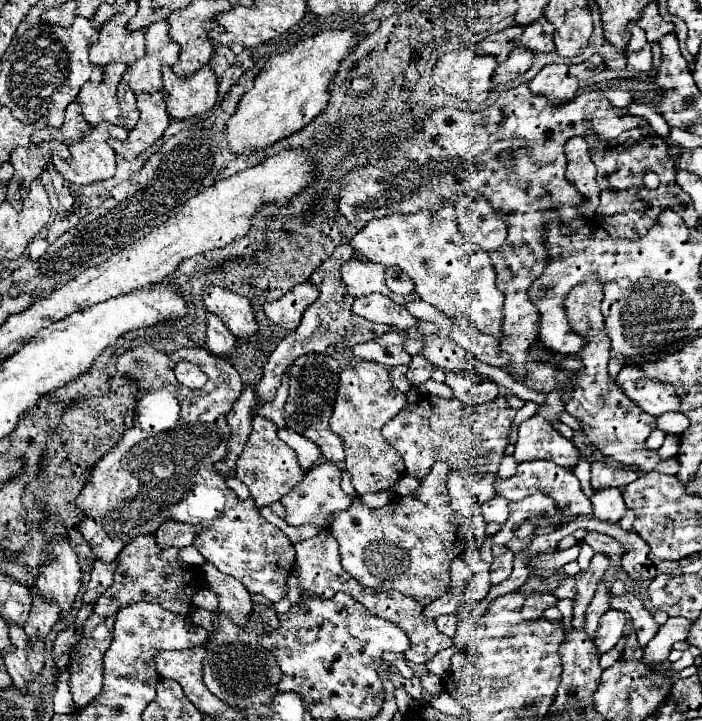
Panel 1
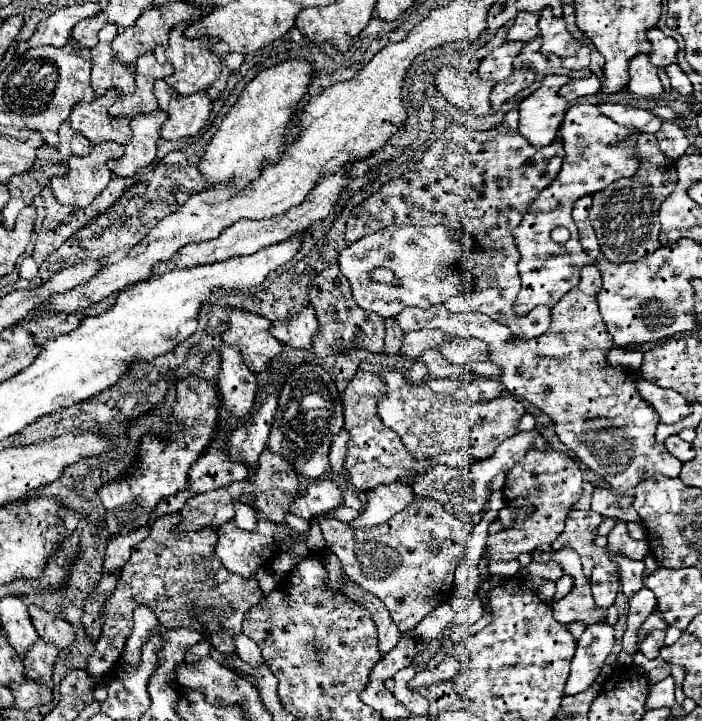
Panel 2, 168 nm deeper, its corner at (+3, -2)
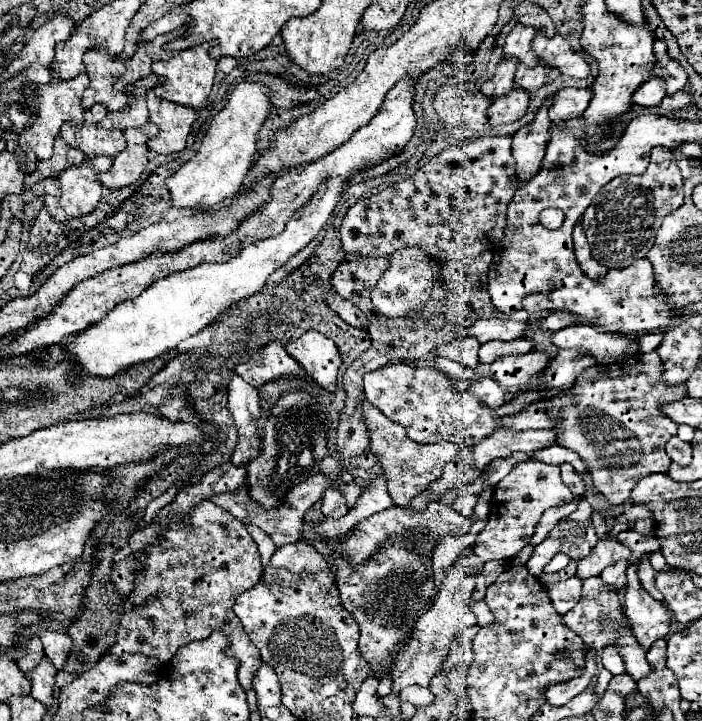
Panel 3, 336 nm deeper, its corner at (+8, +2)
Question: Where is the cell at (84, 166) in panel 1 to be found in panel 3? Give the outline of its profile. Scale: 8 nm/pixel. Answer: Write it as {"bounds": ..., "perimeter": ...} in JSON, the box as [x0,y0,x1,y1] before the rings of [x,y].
{"bounds":[44,156,112,221],"perimeter":[[[96,156],[84,160],[82,165],[64,169],[58,177],[62,195],[46,195],[44,201],[50,215],[56,221],[66,221],[94,211],[102,199],[102,183],[96,179],[96,172],[108,171],[112,164],[112,158]]]}

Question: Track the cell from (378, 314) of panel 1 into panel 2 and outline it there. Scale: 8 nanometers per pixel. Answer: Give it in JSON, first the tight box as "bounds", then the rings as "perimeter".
{"bounds":[395,265,681,495],"perimeter":[[[587,265],[581,269],[581,281],[579,289],[571,289],[567,297],[563,297],[553,309],[553,321],[551,327],[533,339],[521,339],[517,337],[507,325],[501,325],[493,321],[491,317],[483,313],[449,313],[443,305],[433,305],[429,309],[421,307],[407,307],[403,313],[399,313],[395,319],[399,321],[399,327],[403,331],[419,331],[419,329],[443,329],[449,335],[471,335],[485,341],[491,349],[491,361],[499,363],[503,369],[503,385],[505,389],[515,395],[523,397],[529,403],[537,405],[543,413],[547,413],[553,421],[555,433],[559,441],[573,451],[573,455],[591,471],[595,471],[599,477],[603,477],[611,489],[615,489],[621,495],[629,495],[639,481],[661,473],[667,477],[677,477],[681,469],[681,461],[675,459],[663,443],[655,441],[655,429],[659,425],[659,415],[651,405],[637,393],[635,379],[639,377],[637,371],[621,371],[607,363],[607,351],[611,349],[611,335],[605,331],[605,325],[601,321],[595,297],[601,287],[601,273],[595,265]]]}

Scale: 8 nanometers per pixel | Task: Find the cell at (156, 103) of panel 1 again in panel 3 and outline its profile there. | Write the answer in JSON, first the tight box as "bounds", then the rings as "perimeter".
{"bounds":[98,121,158,187],"perimeter":[[[150,121],[142,129],[126,129],[124,135],[126,135],[128,147],[122,153],[118,153],[118,157],[114,157],[114,165],[110,167],[110,171],[98,173],[98,179],[102,181],[102,185],[106,185],[106,187],[132,185],[142,175],[142,171],[148,163],[146,141],[150,137],[154,137],[156,131],[158,131],[158,127]]]}

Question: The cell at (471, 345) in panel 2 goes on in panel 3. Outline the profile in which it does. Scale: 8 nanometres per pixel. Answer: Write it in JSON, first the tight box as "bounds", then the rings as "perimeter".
{"bounds":[478,339,532,363],"perimeter":[[[514,339],[514,341],[488,341],[480,345],[478,361],[480,363],[492,363],[494,359],[502,355],[520,355],[528,353],[532,349],[532,343],[526,339]]]}

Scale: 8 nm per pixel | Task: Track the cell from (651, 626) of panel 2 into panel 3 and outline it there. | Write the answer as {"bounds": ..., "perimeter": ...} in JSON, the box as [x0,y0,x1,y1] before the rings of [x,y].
{"bounds":[602,645,624,675],"perimeter":[[[608,645],[606,649],[602,649],[602,665],[612,673],[612,675],[618,675],[618,673],[624,673],[624,665],[622,665],[622,657],[618,655],[618,649],[616,645]]]}

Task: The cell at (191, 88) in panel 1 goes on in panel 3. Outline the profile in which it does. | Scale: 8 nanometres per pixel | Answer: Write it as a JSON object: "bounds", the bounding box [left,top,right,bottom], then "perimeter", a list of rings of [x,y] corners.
{"bounds":[148,91,198,153],"perimeter":[[[148,91],[148,111],[150,121],[160,127],[158,135],[148,141],[148,147],[156,153],[176,153],[186,147],[186,139],[190,135],[192,123],[198,117],[198,113],[184,105],[174,105],[172,101],[160,99],[154,95],[154,91]]]}

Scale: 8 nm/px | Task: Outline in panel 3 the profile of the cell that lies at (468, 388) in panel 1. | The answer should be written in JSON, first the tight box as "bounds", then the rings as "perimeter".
{"bounds":[468,377,506,409],"perimeter":[[[480,377],[480,379],[472,381],[468,391],[472,395],[476,395],[480,401],[484,401],[488,407],[494,407],[494,409],[498,409],[500,405],[506,403],[502,387],[494,379],[490,379],[490,377]]]}

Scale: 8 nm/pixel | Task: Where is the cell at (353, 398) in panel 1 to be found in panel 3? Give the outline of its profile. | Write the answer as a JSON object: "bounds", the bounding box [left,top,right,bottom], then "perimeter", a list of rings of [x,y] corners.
{"bounds":[360,399,460,505],"perimeter":[[[362,399],[360,407],[362,407],[362,421],[364,421],[364,425],[368,429],[368,437],[370,437],[368,449],[378,459],[384,475],[388,477],[390,495],[396,505],[408,505],[418,493],[422,493],[432,481],[436,481],[442,475],[444,465],[450,463],[450,459],[454,459],[454,455],[458,453],[460,447],[454,447],[452,443],[434,443],[434,445],[414,443],[412,439],[408,439],[402,425],[384,417],[366,399]]]}

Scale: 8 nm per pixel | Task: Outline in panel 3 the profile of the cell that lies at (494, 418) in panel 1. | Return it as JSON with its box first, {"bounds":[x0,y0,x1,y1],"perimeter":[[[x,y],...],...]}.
{"bounds":[364,363,554,447],"perimeter":[[[404,363],[384,365],[382,369],[370,371],[364,375],[364,397],[378,407],[388,419],[400,423],[408,437],[416,443],[438,443],[452,441],[460,447],[476,445],[484,437],[492,435],[498,429],[550,429],[554,423],[546,415],[546,405],[542,401],[526,405],[522,413],[510,417],[494,415],[494,409],[478,405],[472,401],[470,393],[454,391],[448,387],[450,379],[432,367],[412,367]]]}

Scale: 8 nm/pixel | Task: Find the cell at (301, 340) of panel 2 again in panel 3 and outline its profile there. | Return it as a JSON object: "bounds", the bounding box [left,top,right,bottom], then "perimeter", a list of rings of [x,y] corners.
{"bounds":[286,331,342,389],"perimeter":[[[306,331],[302,337],[294,339],[294,343],[286,345],[286,351],[308,371],[314,381],[318,381],[324,389],[336,389],[336,375],[342,363],[340,353],[326,335],[318,331]]]}

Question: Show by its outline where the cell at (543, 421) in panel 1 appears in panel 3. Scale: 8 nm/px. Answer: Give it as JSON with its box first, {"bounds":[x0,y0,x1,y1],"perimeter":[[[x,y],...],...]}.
{"bounds":[476,461,572,561],"perimeter":[[[526,461],[514,465],[512,471],[494,485],[494,503],[486,527],[478,533],[476,555],[482,561],[508,559],[514,557],[524,545],[530,543],[534,527],[538,525],[542,513],[550,507],[560,507],[572,501],[572,491],[562,483],[560,469],[542,461]]]}

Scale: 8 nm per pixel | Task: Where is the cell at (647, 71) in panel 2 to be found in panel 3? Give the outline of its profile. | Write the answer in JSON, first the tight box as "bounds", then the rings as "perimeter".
{"bounds":[632,75,666,105],"perimeter":[[[650,75],[650,81],[646,81],[646,85],[638,87],[632,101],[636,105],[660,105],[662,97],[666,95],[666,85],[660,77]]]}

